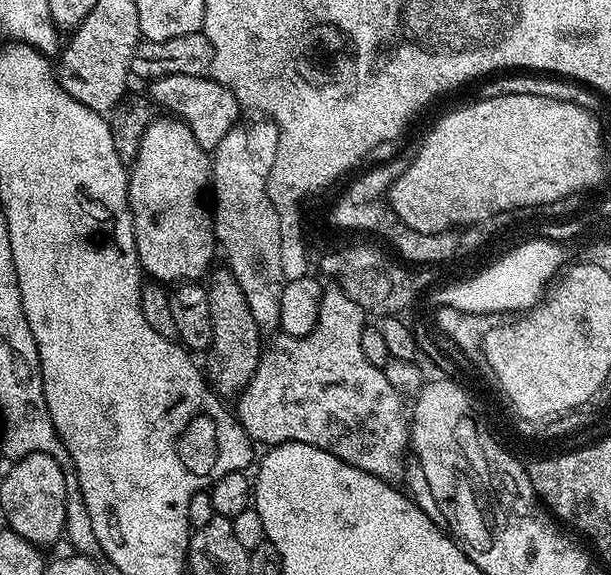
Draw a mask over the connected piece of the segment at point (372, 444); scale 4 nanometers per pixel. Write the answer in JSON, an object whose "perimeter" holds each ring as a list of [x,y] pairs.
{"perimeter":[[[338,287],[326,288],[321,295],[321,306],[319,307],[319,319],[315,327],[305,337],[286,337],[278,336],[278,341],[273,341],[264,346],[261,359],[257,363],[257,370],[253,378],[247,383],[247,387],[241,390],[235,398],[237,413],[235,412],[236,424],[241,426],[241,432],[248,435],[250,442],[261,444],[261,447],[272,447],[282,445],[288,441],[295,443],[307,443],[311,447],[319,447],[331,455],[346,461],[351,467],[359,467],[371,475],[381,477],[390,483],[397,483],[405,476],[405,463],[407,460],[407,450],[411,445],[411,429],[407,424],[407,405],[404,405],[403,395],[387,383],[387,375],[384,368],[380,365],[373,365],[363,355],[363,331],[367,327],[367,314],[352,301],[351,298]]]}

